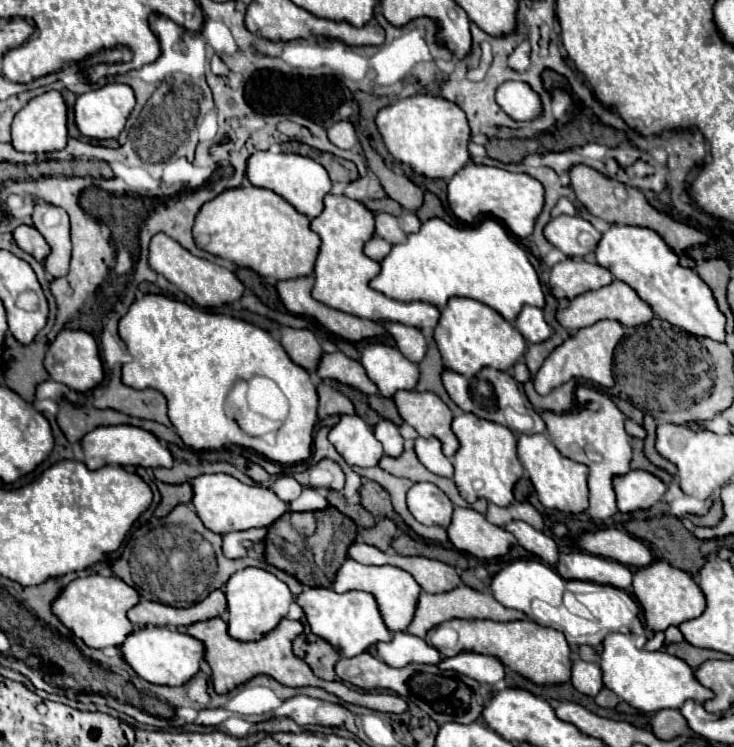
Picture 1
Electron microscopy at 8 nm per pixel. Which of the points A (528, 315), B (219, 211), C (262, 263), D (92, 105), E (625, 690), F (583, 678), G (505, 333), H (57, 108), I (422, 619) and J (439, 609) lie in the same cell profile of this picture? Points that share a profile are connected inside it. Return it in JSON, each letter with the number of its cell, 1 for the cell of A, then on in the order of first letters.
{"A":1,"B":2,"C":2,"D":3,"E":4,"F":5,"G":6,"H":7,"I":8,"J":8}

